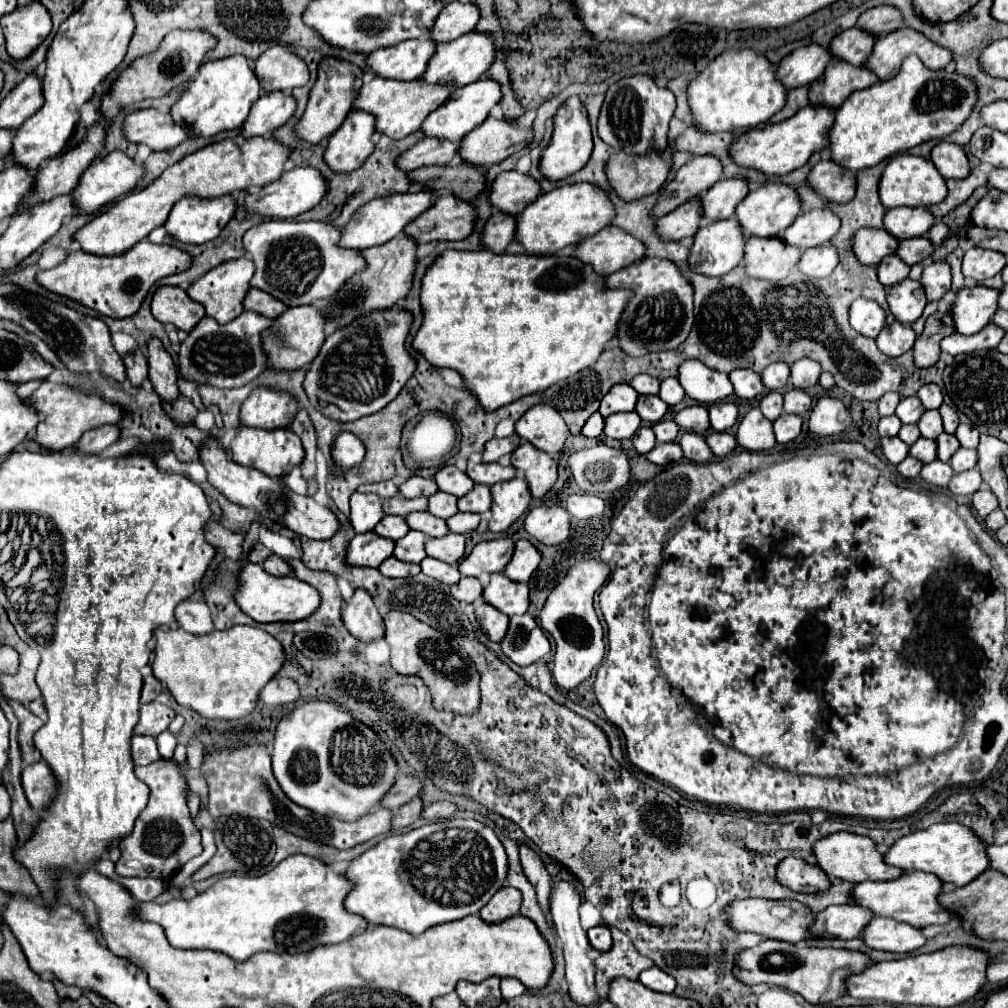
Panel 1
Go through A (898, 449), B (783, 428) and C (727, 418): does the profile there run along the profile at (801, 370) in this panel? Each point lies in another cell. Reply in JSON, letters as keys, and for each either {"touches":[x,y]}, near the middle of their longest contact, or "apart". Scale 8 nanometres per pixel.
{"A":"apart","B":"apart","C":"apart"}

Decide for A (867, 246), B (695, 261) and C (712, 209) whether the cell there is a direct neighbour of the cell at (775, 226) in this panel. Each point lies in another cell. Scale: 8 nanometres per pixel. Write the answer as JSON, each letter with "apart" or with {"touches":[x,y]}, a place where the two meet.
{"A":"apart","B":{"touches":[741,226]},"C":{"touches":[740,202]}}

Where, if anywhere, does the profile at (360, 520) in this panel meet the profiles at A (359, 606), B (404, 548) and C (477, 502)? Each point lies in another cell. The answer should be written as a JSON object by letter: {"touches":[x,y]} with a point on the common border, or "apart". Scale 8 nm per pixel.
{"A":"apart","B":"apart","C":"apart"}

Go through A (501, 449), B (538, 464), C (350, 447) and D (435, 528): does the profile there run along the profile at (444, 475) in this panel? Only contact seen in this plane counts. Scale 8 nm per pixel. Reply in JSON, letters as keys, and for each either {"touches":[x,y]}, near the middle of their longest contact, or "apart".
{"A":"apart","B":"apart","C":"apart","D":"apart"}

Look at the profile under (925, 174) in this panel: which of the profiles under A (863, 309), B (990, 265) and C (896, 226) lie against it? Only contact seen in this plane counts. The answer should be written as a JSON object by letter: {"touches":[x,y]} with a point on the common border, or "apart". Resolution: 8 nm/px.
{"A":"apart","B":"apart","C":{"touches":[908,206]}}

